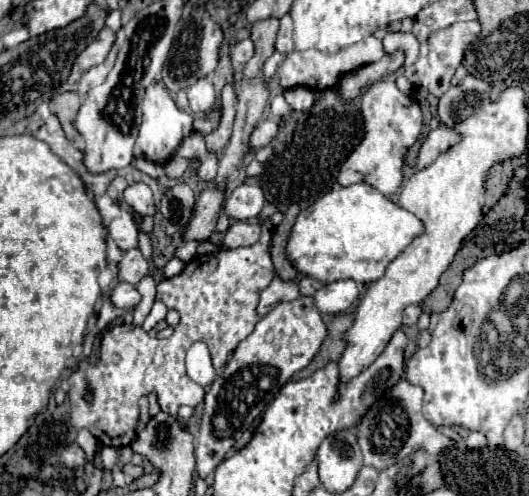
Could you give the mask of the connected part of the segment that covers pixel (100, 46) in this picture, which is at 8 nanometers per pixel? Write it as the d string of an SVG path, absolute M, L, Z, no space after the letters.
M104 27L100 31L100 35L74 61L74 67L72 67L72 73L68 77L68 83L74 85L82 77L82 73L86 73L94 65L100 65L108 57L108 53L110 53L110 49L114 45L114 39L116 39L116 33L110 27Z

